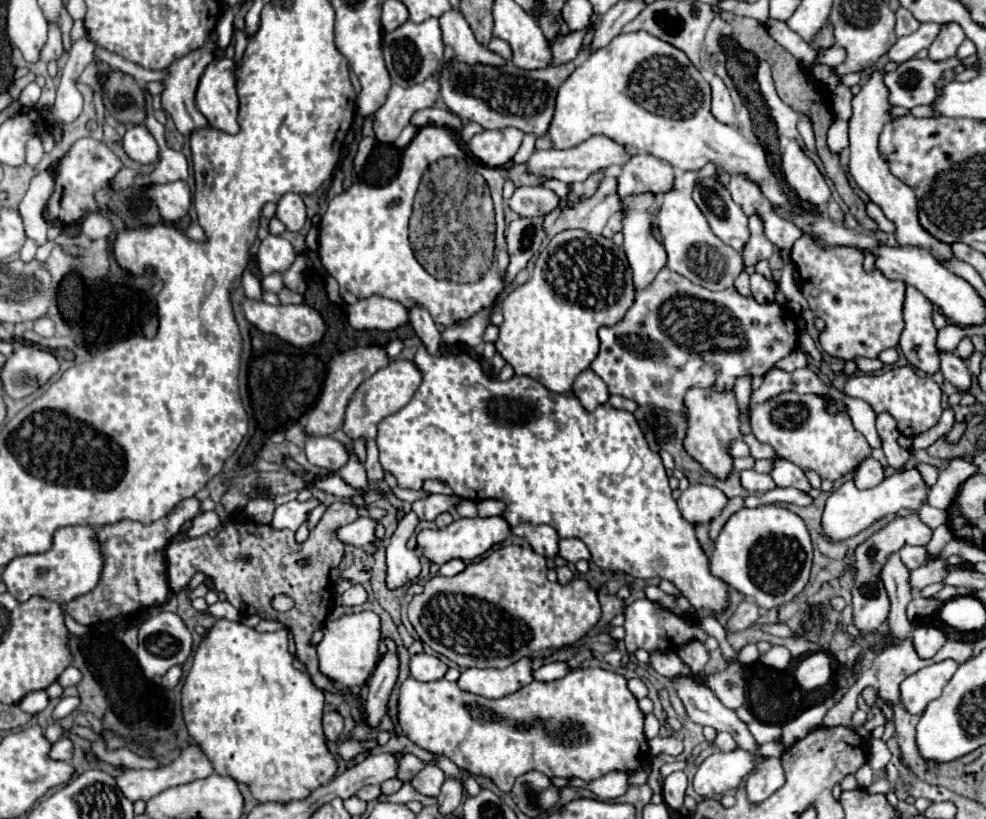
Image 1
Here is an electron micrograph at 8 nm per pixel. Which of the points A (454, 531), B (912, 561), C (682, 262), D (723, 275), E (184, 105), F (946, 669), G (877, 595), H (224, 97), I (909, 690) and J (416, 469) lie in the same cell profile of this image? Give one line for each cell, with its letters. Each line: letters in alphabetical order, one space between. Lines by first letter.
A
B
C D
E
F I
G
H
J

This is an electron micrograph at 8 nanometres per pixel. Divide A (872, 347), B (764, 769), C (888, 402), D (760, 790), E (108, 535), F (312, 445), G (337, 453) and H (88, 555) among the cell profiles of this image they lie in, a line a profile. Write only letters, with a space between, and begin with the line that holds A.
A
B D
C
E
F G
H

